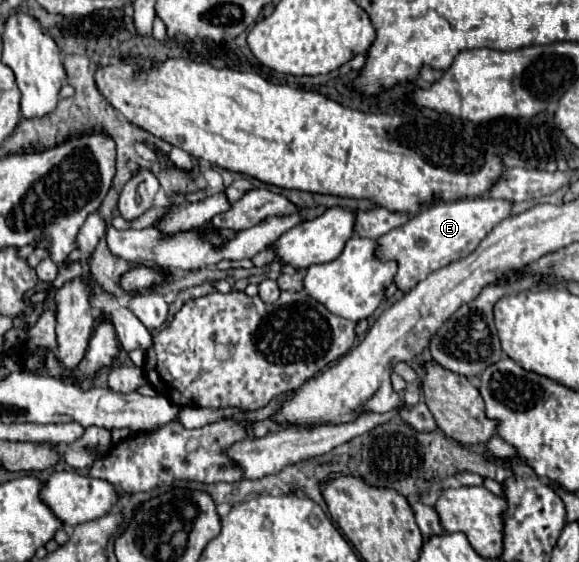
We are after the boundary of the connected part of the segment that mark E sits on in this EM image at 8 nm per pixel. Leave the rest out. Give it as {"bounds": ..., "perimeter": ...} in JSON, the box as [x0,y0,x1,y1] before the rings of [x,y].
{"bounds":[377,198,513,292],"perimeter":[[[465,198],[433,204],[427,210],[419,212],[415,218],[411,218],[411,222],[407,222],[405,226],[391,230],[391,234],[385,234],[383,238],[377,238],[377,256],[383,260],[397,260],[399,270],[395,274],[395,284],[401,292],[409,292],[431,272],[471,254],[485,238],[485,234],[489,234],[499,222],[503,222],[511,214],[513,202],[503,198]]]}

